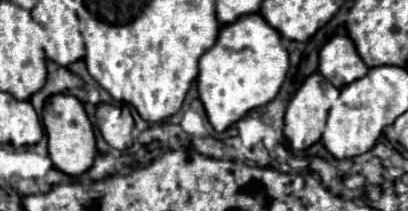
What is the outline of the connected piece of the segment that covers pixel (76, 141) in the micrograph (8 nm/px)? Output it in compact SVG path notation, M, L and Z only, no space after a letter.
M58 93L50 97L50 109L52 109L52 115L50 119L44 119L44 127L48 135L48 155L54 167L68 175L80 175L88 171L94 163L96 139L94 139L94 131L82 103L74 95Z

